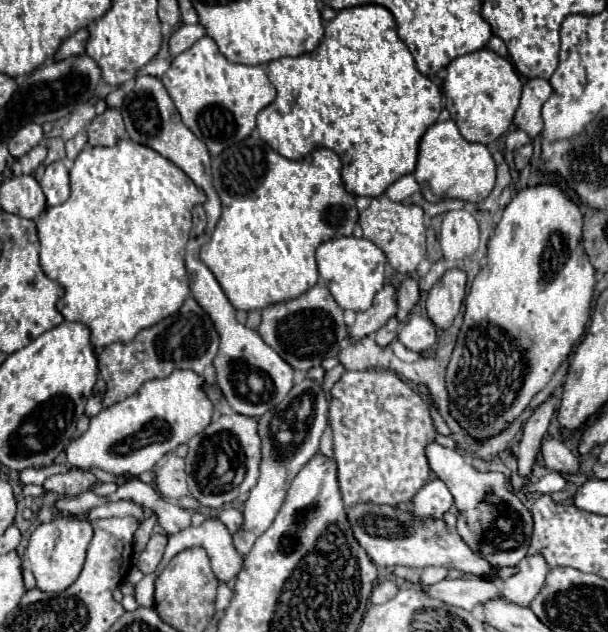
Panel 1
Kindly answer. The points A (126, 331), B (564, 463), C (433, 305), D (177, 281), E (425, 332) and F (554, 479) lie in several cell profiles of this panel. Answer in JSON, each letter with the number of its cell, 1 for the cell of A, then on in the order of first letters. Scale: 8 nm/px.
{"A":1,"B":2,"C":3,"D":1,"E":4,"F":5}

